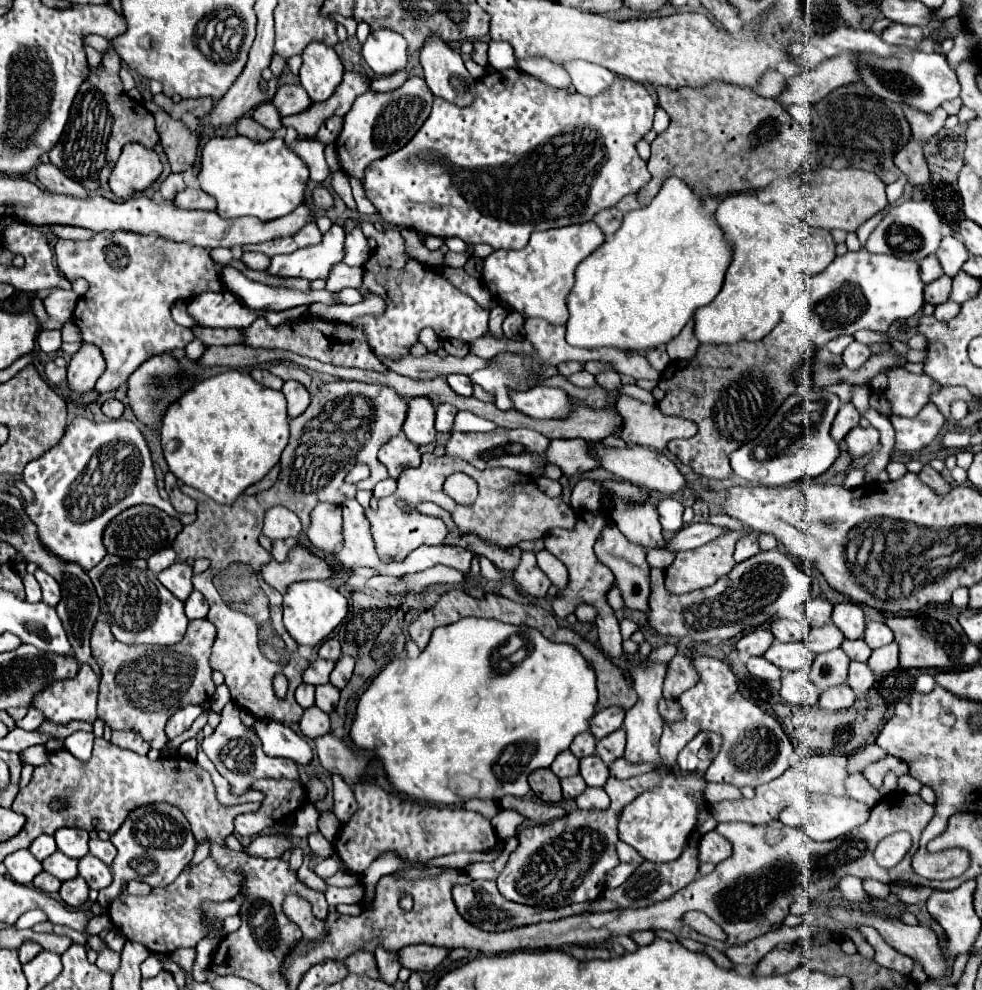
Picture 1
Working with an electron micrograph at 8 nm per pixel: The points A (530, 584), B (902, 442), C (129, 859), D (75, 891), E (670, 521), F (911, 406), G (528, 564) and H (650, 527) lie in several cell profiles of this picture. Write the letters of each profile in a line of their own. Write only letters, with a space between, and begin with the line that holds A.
A G
B
C
D
E
F
H

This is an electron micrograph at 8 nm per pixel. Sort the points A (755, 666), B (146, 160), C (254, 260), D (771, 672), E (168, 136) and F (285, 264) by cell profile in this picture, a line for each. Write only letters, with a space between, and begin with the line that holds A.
A D
B
C
E
F

